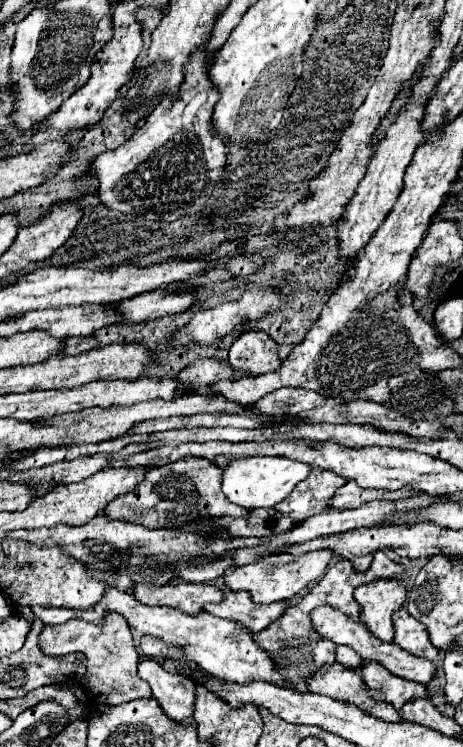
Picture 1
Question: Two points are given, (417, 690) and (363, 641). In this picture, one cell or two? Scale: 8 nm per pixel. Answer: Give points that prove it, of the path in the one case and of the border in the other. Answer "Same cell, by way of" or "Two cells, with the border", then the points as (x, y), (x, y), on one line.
Two cells, with the border (365, 662), (375, 661), (375, 663), (386, 668), (388, 672), (394, 674), (394, 676), (428, 685)

